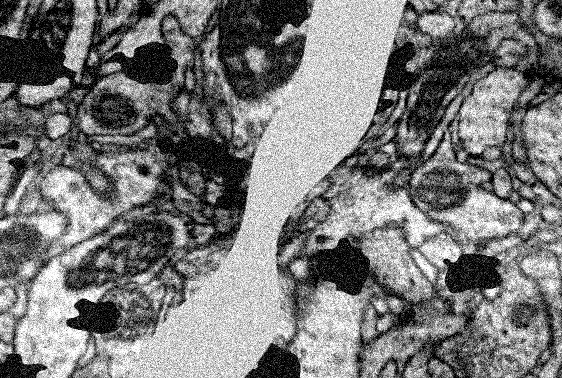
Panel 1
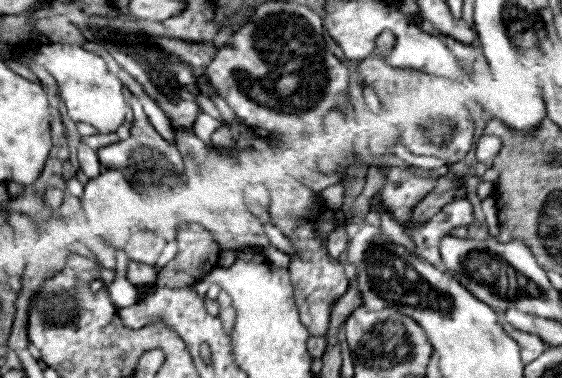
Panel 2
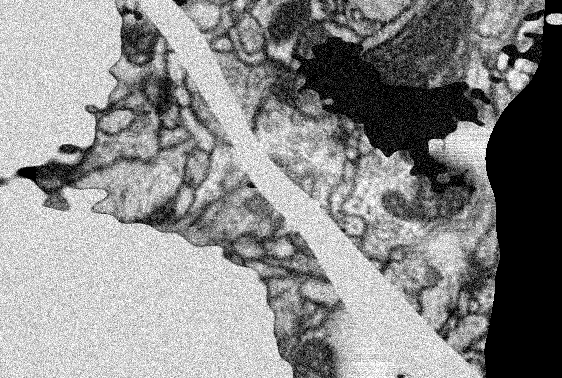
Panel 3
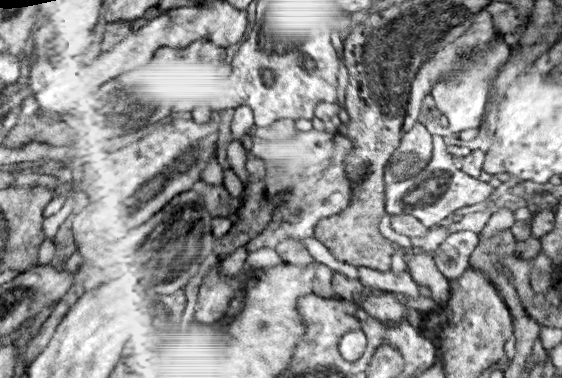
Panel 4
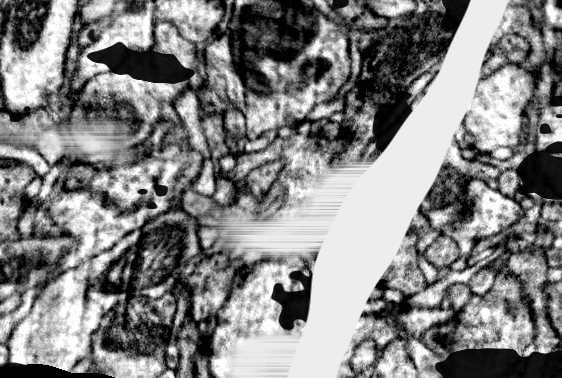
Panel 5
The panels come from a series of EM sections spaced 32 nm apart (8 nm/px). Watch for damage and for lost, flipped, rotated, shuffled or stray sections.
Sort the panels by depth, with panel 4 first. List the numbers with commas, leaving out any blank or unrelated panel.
4, 3, 5, 1, 2

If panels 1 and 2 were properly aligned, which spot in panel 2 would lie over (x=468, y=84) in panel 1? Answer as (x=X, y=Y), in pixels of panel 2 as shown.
(x=110, y=62)

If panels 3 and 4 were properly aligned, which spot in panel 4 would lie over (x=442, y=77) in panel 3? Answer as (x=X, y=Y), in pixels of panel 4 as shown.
(x=360, y=34)

